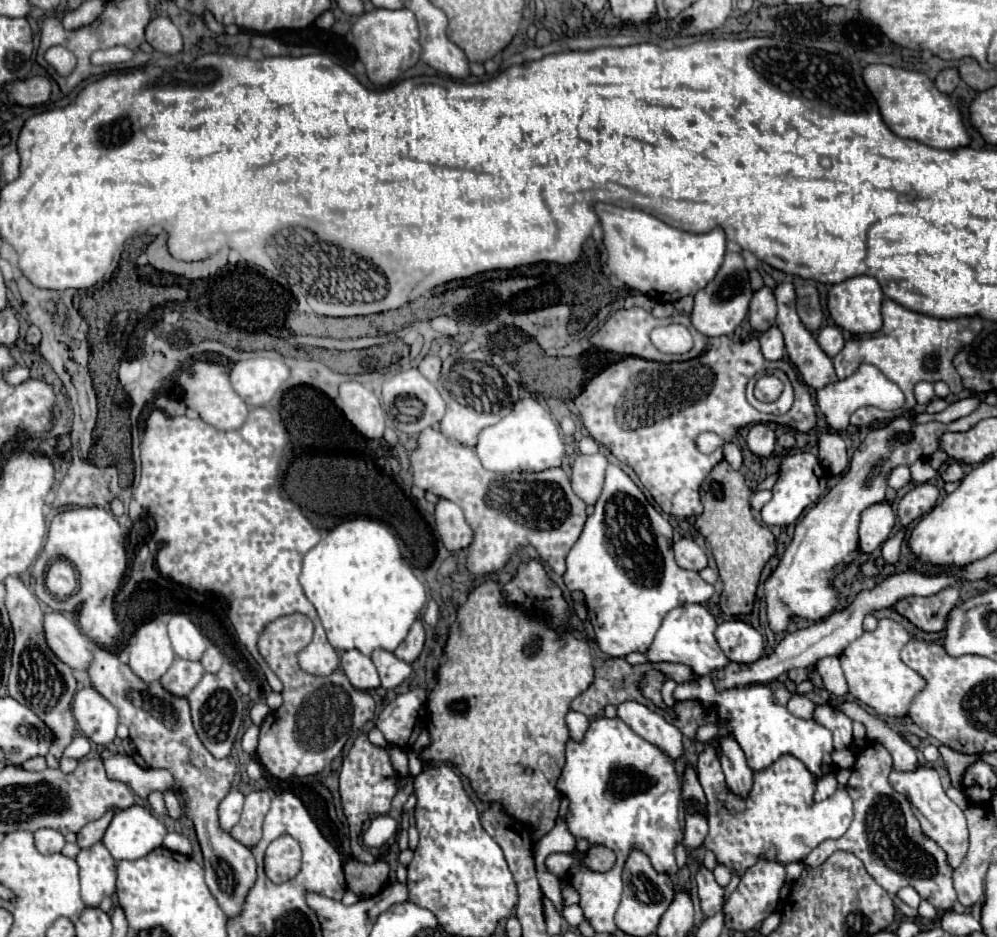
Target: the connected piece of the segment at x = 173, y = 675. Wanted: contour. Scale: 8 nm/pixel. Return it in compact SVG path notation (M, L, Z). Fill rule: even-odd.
M175 658L173 666L167 670L167 674L163 674L161 682L163 682L163 686L167 686L167 690L171 690L171 694L187 696L197 686L197 682L201 680L203 674L205 674L205 670L203 670L201 662Z

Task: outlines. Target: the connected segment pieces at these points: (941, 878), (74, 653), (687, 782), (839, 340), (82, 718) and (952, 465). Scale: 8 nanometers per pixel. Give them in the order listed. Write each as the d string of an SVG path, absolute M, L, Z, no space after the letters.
M883 744L867 746L857 754L857 762L847 782L847 792L855 802L853 824L839 840L821 842L803 862L807 866L821 866L837 850L851 852L865 864L865 870L873 876L873 880L889 894L897 894L899 888L913 886L921 898L929 900L937 910L951 910L957 900L957 892L953 888L953 868L947 862L947 854L921 832L911 802L891 788L887 780L891 770L893 760Z
M47 612L43 624L47 634L47 644L51 646L51 650L55 650L55 656L61 658L73 670L89 670L93 652L89 648L89 640L83 634L79 634L81 630L77 622L59 612Z
M689 766L685 768L685 780L683 780L683 802L687 804L687 800L691 800L691 798L695 798L697 802L699 802L699 806L701 808L705 808L705 794L703 794L703 790L701 790L701 784L699 784L699 780L697 780L697 774L695 774L695 770L691 770Z
M827 326L827 328L823 328L823 330L819 332L819 336L817 336L817 342L819 342L819 346L821 346L831 358L837 356L837 354L843 350L843 346L845 346L843 332L841 332L841 328L837 328L837 326Z
M93 686L81 688L75 694L73 716L83 734L95 744L109 746L117 738L115 730L119 724L119 712Z
M951 460L947 464L947 468L941 472L941 478L943 478L943 482L959 482L963 478L963 470L961 470L961 466L957 462Z

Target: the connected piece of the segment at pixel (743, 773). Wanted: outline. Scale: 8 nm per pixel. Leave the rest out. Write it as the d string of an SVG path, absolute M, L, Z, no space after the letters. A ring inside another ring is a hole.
M725 736L721 740L721 766L729 792L747 798L753 786L753 772L747 766L743 750L731 736Z

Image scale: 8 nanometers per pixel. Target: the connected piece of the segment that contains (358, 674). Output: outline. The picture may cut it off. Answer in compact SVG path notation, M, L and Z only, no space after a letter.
M359 650L345 652L341 656L341 668L345 670L349 682L359 690L371 690L371 688L381 686L379 672L377 672L373 660L369 656L361 654Z

